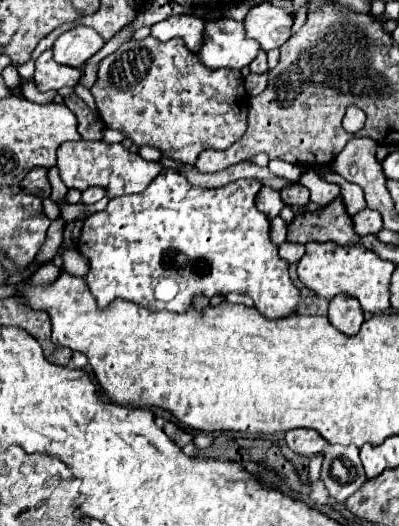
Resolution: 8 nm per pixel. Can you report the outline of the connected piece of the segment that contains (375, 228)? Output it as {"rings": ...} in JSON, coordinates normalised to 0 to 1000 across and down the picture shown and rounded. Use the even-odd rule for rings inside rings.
{"rings":[[[910,395],[890,411],[880,411],[880,418],[885,418],[890,445],[905,449],[905,452],[920,449],[920,445],[945,445],[960,433],[955,407],[945,399],[930,399],[930,395]]]}

